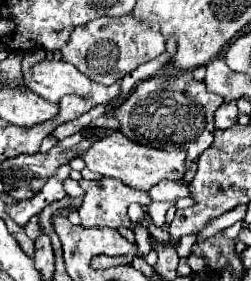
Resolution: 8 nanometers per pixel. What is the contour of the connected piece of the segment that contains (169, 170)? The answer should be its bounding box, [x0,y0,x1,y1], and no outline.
[82,128,186,192]

